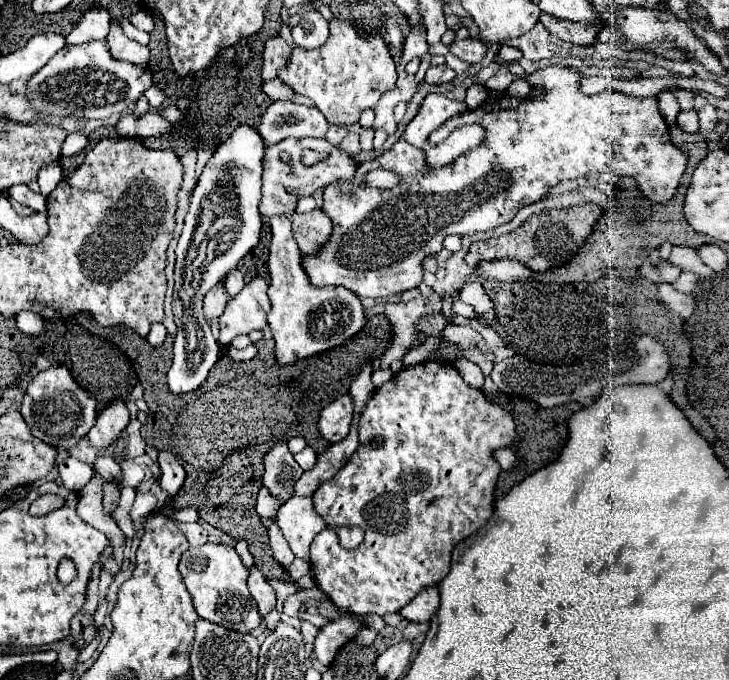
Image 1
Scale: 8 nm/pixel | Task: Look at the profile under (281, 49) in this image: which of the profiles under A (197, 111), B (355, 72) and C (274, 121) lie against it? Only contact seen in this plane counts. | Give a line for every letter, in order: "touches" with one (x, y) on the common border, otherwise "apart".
A: touches (262, 57)
B: touches (287, 63)
C: apart

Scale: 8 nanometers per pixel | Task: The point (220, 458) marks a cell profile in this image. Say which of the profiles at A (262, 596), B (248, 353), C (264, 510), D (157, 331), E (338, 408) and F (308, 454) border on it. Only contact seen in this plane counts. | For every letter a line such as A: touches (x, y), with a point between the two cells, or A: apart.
A: touches (261, 572)
B: touches (242, 361)
C: touches (255, 505)
D: touches (155, 347)
E: touches (318, 417)
F: touches (313, 449)

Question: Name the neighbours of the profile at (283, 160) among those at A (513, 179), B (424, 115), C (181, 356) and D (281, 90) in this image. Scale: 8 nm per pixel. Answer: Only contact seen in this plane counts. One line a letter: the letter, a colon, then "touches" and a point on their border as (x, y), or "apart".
A: touches (343, 180)
B: apart
C: touches (261, 184)
D: apart

